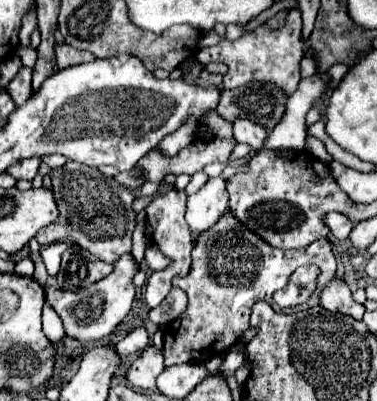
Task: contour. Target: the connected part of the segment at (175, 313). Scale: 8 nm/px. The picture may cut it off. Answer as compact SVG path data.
M172 287L170 295L166 297L166 301L163 301L156 308L150 310L150 321L156 323L156 325L162 325L162 323L170 323L174 319L178 319L184 309L186 309L188 303L187 295L182 289L176 289Z

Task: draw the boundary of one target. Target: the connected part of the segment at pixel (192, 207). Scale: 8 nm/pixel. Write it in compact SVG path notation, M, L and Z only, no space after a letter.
M222 177L208 179L208 183L194 195L188 197L186 221L192 231L192 237L208 231L222 213L228 211L228 191Z

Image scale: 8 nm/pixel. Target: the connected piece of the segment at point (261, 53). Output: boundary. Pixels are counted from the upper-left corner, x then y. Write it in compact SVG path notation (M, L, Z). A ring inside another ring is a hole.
M290 9L286 25L278 31L270 29L268 25L260 25L256 31L242 35L236 41L220 41L214 47L204 47L196 51L196 59L206 65L210 61L222 61L228 65L228 73L222 79L222 87L240 87L252 79L266 79L270 83L278 83L288 93L296 91L296 85L300 81L300 59L304 57L304 47L300 41L302 31L302 19L298 9Z

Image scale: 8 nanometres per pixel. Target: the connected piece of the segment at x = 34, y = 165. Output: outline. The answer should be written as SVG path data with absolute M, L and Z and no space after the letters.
M32 157L32 159L24 159L20 161L18 165L12 165L8 169L8 175L12 175L16 181L20 179L26 179L26 181L32 181L38 173L38 165L40 165L40 159L38 157Z

